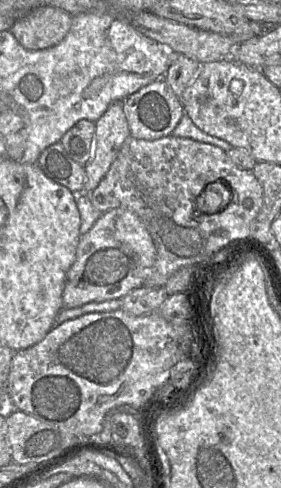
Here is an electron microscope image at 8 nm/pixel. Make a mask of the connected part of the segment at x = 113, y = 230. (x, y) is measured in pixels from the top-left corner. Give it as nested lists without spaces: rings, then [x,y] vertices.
[[[115,208],[103,213],[93,227],[80,237],[76,258],[68,271],[63,290],[63,308],[120,299],[132,290],[143,287],[155,256],[152,238],[133,211]]]

